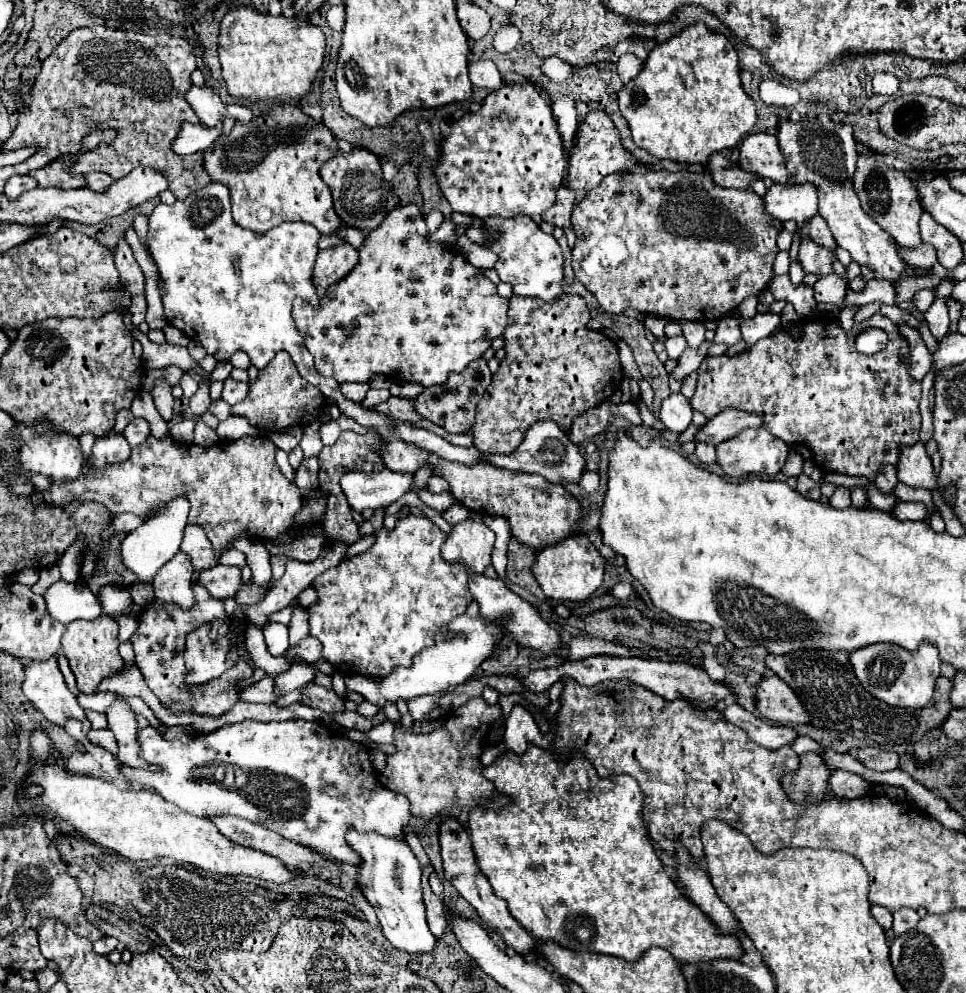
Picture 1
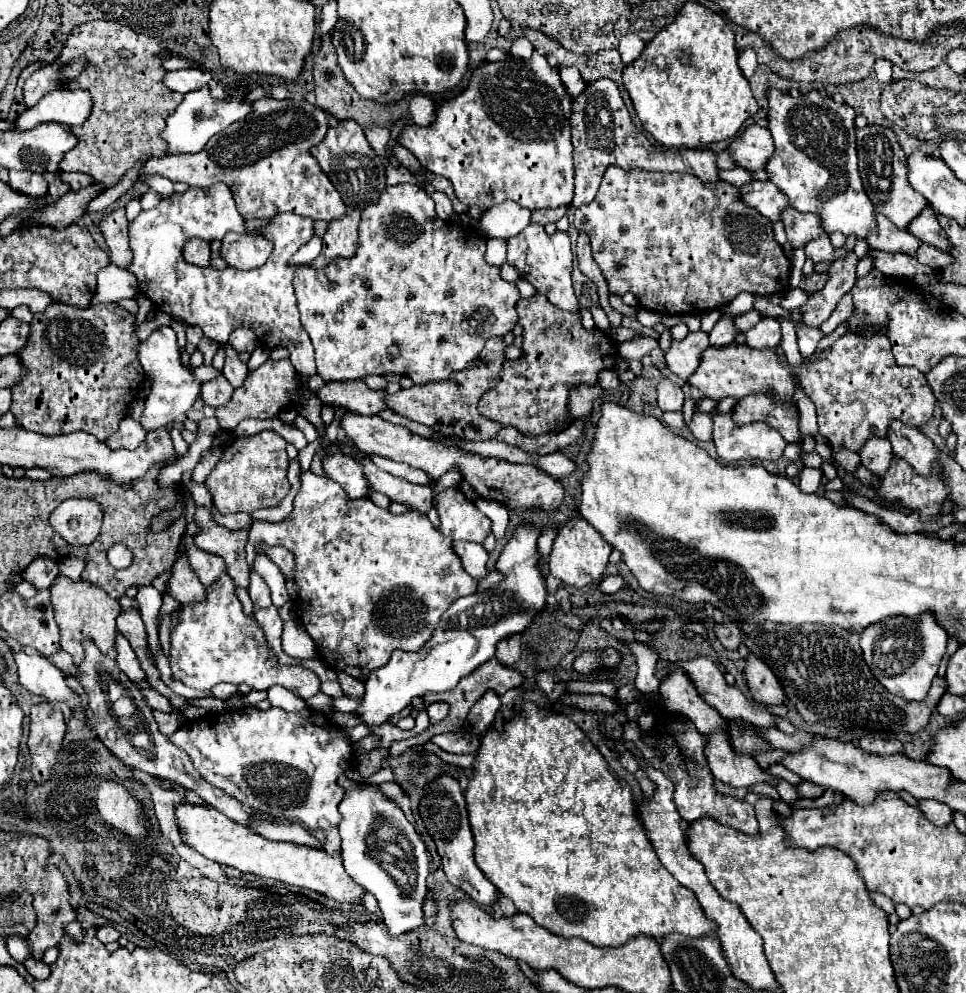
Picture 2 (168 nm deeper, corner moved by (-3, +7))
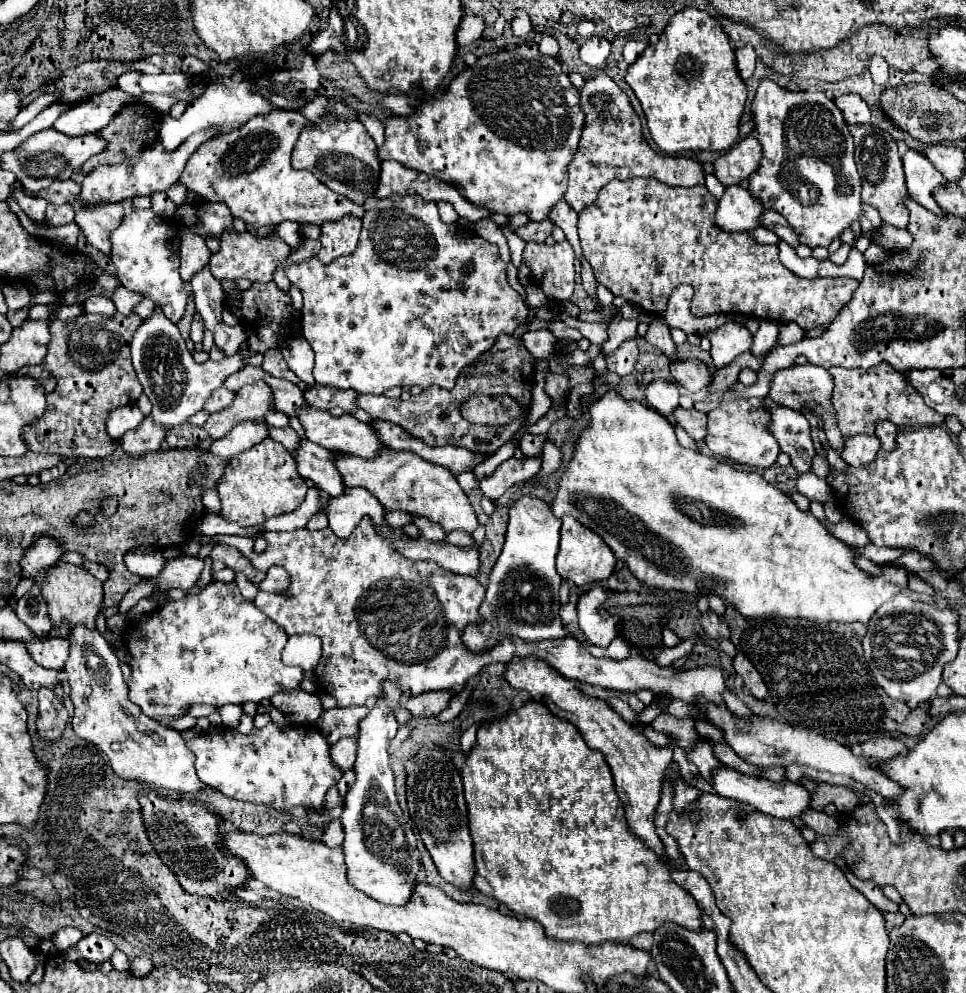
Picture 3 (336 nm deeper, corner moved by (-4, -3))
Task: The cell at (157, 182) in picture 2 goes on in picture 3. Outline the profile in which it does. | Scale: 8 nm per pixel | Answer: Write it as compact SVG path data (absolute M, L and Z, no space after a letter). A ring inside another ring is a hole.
M210 128L210 132L196 132L194 136L190 136L190 140L186 140L186 144L182 144L182 148L176 148L174 152L166 152L162 144L156 142L150 144L150 148L138 152L138 156L132 156L130 160L124 160L114 166L112 164L96 166L92 172L84 176L80 198L84 200L86 206L94 206L96 202L122 202L136 196L150 196L152 192L166 192L172 184L178 182L182 170L186 168L188 158L196 152L196 148L214 136L216 136L214 128Z

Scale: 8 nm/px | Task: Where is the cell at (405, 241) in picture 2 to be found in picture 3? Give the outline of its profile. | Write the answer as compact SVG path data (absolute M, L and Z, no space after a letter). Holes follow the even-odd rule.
M388 196L384 200L378 200L376 208L368 210L364 214L364 226L362 236L358 242L358 248L350 256L342 256L338 260L332 260L330 264L322 264L316 256L308 258L300 264L290 264L284 268L288 280L300 288L304 296L304 308L302 308L302 334L316 352L316 364L314 364L314 380L318 384L334 386L334 388L348 388L358 394L384 394L388 388L394 386L420 386L428 388L432 384L452 390L454 382L464 366L470 366L482 352L490 350L496 342L498 334L502 332L514 332L520 324L524 324L530 316L528 308L524 306L520 294L508 284L506 276L506 264L500 260L498 246L490 244L488 240L476 236L474 232L464 230L460 224L446 224L438 216L438 208L434 202L424 202L420 196Z

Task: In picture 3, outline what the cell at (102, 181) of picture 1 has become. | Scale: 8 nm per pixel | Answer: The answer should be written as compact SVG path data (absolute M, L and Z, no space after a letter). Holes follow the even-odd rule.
M56 180L54 184L50 184L46 190L38 190L38 192L26 192L28 196L38 196L44 198L50 204L66 204L70 200L74 200L80 194L80 186L74 180Z

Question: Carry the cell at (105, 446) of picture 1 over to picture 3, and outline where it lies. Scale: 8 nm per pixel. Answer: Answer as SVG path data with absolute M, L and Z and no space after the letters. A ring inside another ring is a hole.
M146 416L142 424L134 430L128 430L120 438L120 442L122 442L124 452L128 452L130 456L142 456L146 452L160 450L164 436L166 436L166 428L158 428L158 424L154 424L154 420Z

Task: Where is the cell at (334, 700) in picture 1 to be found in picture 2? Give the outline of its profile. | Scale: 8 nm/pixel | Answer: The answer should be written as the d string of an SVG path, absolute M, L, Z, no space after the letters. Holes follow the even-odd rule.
M223 574L213 586L207 588L207 600L203 604L187 604L181 608L181 624L173 630L173 636L171 636L171 660L169 662L171 662L173 676L191 688L213 688L219 682L231 682L231 684L245 682L255 690L267 690L269 686L279 684L287 688L289 692L293 692L295 696L309 700L311 696L319 694L319 686L321 686L319 676L313 670L307 670L301 666L283 666L277 662L257 622L245 618L239 598L235 596L233 582L227 574Z

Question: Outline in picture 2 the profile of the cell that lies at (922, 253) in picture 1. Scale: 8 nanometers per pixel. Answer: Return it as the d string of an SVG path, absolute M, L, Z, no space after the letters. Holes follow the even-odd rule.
M877 214L877 224L879 224L879 230L867 236L867 244L875 250L885 250L885 252L891 252L891 254L901 252L901 254L915 256L919 246L923 244L911 232L895 228L893 222L889 222L883 214Z

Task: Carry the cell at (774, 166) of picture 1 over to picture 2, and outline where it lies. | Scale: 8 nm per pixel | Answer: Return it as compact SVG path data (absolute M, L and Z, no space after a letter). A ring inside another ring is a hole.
M759 124L747 126L745 132L729 146L729 152L733 154L737 166L743 166L747 170L763 170L765 162L773 156L773 150L775 146L769 130Z

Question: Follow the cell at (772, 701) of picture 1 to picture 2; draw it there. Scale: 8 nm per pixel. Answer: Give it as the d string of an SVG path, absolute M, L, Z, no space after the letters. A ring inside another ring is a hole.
M753 654L747 658L745 680L747 680L749 692L757 704L765 704L765 706L783 704L785 692L781 690L777 676L769 670L769 666L765 666L765 662L761 662Z

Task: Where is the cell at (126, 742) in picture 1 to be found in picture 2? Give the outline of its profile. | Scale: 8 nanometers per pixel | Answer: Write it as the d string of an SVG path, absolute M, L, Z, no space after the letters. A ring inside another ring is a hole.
M89 640L83 642L83 648L85 648L85 660L83 660L83 664L79 664L75 668L73 676L81 682L81 686L85 688L85 692L89 696L89 708L91 708L93 716L87 720L87 726L99 736L99 740L109 748L109 752L127 766L133 766L151 776L175 782L187 790L195 790L205 800L205 804L219 810L229 820L251 828L255 816L251 812L247 812L245 806L241 806L241 802L227 796L219 788L207 784L193 768L189 756L181 748L173 746L167 740L167 736L163 736L157 730L157 722L151 716L151 708L145 704L139 688L117 668L115 660L111 656L103 656L97 650L97 646Z

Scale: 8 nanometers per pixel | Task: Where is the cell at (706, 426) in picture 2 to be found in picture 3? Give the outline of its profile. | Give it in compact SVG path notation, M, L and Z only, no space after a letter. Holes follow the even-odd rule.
M676 408L672 412L674 420L678 426L682 426L696 442L704 440L706 436L706 414L698 412L698 410L684 410L684 408Z

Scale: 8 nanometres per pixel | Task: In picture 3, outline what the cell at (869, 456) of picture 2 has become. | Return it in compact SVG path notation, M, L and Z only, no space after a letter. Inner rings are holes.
M866 434L846 436L846 438L844 438L842 460L844 460L848 466L862 468L862 466L874 462L878 450L880 450L880 442L878 442L876 436L866 436Z

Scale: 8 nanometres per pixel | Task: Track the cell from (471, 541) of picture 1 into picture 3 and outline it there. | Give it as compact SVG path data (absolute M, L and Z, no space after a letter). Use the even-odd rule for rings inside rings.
M384 448L382 454L374 460L362 460L358 456L340 454L334 452L334 464L338 472L342 474L342 480L346 486L362 486L382 502L386 510L406 510L410 514L424 516L436 524L440 524L446 532L452 530L464 530L474 532L478 528L476 514L468 502L468 496L460 488L454 476L446 472L446 468L438 464L430 464L422 460L420 456L414 456L414 452L394 452L390 448Z

